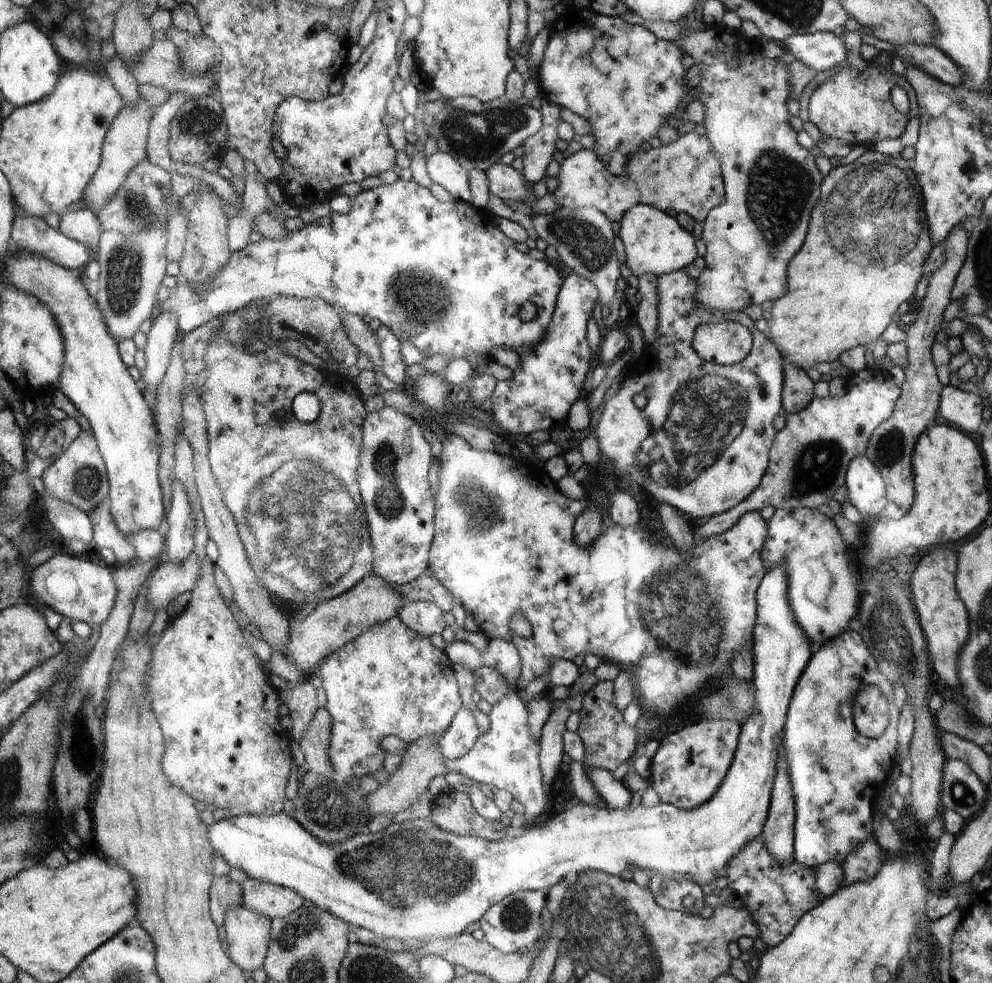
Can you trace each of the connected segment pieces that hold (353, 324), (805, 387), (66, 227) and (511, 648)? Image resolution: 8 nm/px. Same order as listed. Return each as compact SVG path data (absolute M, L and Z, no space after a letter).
M344 313L345 331L349 335L349 339L357 344L371 358L376 368L381 365L381 349L380 342L376 337L376 332L368 330L368 324L365 324L362 317L353 315L352 313Z
M784 362L784 410L788 413L798 412L806 408L808 403L814 398L815 382L808 377L806 371L790 362Z
M82 208L64 214L59 230L66 236L87 244L99 256L103 224L90 208Z
M505 638L489 639L489 646L482 656L486 665L494 665L511 686L517 686L517 678L521 675L521 658L512 641Z

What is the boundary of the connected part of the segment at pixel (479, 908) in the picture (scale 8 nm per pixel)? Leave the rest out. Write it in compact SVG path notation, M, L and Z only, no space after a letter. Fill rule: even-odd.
M774 567L770 569L770 576L766 576L766 584L762 584L762 588L757 588L757 622L753 628L752 640L753 643L753 680L752 683L756 686L755 711L747 722L740 724L739 741L734 756L733 764L729 768L725 780L721 784L719 790L715 793L712 799L702 807L685 811L672 806L670 803L658 803L654 807L644 807L642 804L638 806L628 806L625 809L609 809L608 807L592 807L574 801L559 813L552 814L544 824L527 826L524 832L511 839L504 838L501 841L487 841L482 837L472 835L459 835L458 833L446 832L437 824L434 824L429 817L423 819L414 819L404 821L402 825L392 823L386 829L380 832L360 833L354 835L350 839L329 845L318 840L309 830L305 829L294 817L289 817L284 811L272 816L266 815L241 815L240 817L230 816L216 824L212 824L210 829L210 838L213 842L215 851L223 855L224 859L232 867L241 868L244 870L250 879L258 879L274 885L280 885L290 890L296 891L305 900L310 900L313 906L321 909L326 909L333 915L340 917L342 920L348 921L353 928L366 927L368 930L380 934L383 937L398 938L406 943L420 942L424 938L424 928L428 928L430 936L457 937L464 933L464 930L478 922L486 915L489 908L493 904L500 903L505 896L513 895L516 891L546 891L553 887L559 880L567 877L575 877L576 874L582 871L597 870L608 873L609 875L619 876L623 879L632 879L633 873L638 870L646 870L649 878L652 875L662 875L665 877L684 877L686 880L694 881L702 886L710 884L715 877L724 873L725 866L730 859L737 856L737 852L748 846L754 839L760 837L762 828L765 828L764 822L767 822L766 816L769 816L769 808L772 806L773 798L773 782L777 774L777 748L782 743L782 732L785 725L785 720L788 718L789 704L796 690L798 679L805 672L805 667L808 666L809 660L812 658L813 645L810 644L808 637L802 632L802 629L794 620L793 611L789 607L788 599L789 577L785 573L784 567ZM414 828L416 828L416 836L418 836L418 856L420 856L420 866L424 870L424 874L414 874Z

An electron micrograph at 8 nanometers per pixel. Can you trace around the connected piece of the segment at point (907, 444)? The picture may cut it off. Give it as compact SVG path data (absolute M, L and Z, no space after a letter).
M964 222L958 223L956 227L952 228L950 234L947 236L945 242L945 263L937 271L933 272L928 284L926 296L920 301L917 301L918 304L922 304L922 311L919 312L917 319L914 322L905 327L907 332L907 337L905 339L907 346L907 363L903 368L905 379L902 386L900 386L901 393L896 401L890 418L885 420L880 426L878 426L878 428L872 431L865 454L871 461L873 461L881 472L881 475L884 477L886 492L888 492L888 500L895 502L898 506L901 506L906 510L912 506L912 500L914 500L914 482L912 482L911 465L914 445L922 432L935 425L935 420L940 412L941 395L944 386L942 386L938 380L938 375L936 375L936 367L932 362L931 348L932 343L935 341L936 333L941 330L940 325L943 321L944 310L946 310L946 306L951 303L951 294L956 284L957 276L960 274L960 270L964 266L964 262L968 256L969 237L968 234L966 234L966 230L964 230L963 224Z

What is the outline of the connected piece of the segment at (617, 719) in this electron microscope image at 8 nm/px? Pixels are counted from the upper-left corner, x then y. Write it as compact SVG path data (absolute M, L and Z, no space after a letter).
M598 681L583 696L582 708L579 710L581 726L577 733L582 740L582 746L586 751L583 764L586 769L600 767L614 772L622 763L629 762L635 754L638 733L635 725L628 726L625 723L623 712L614 705L613 681Z

